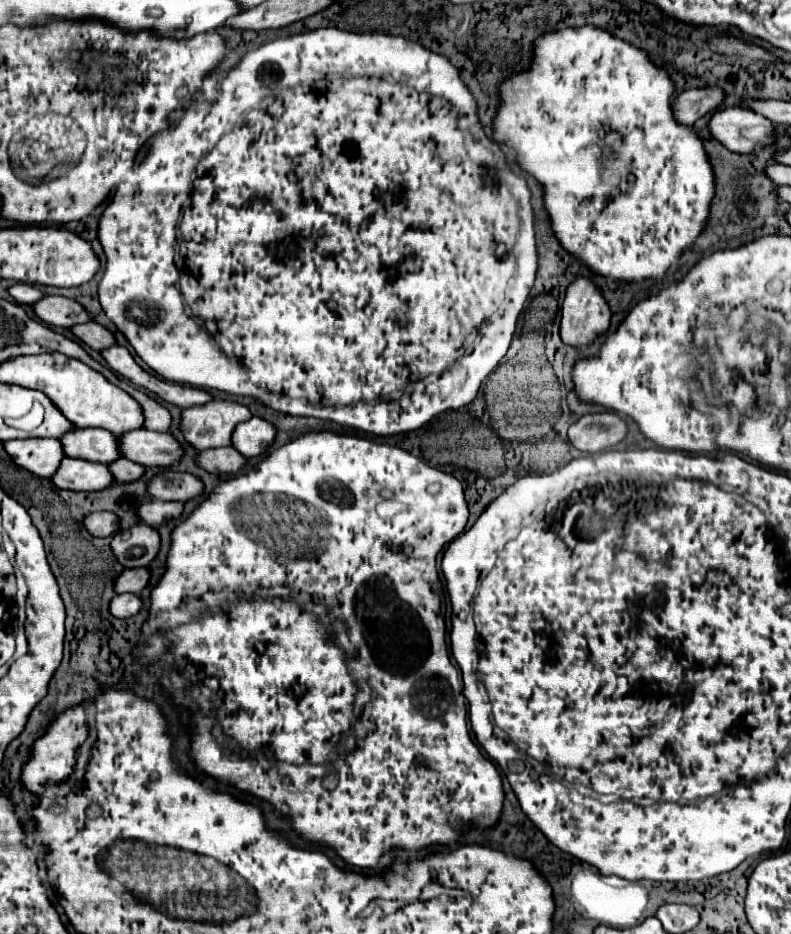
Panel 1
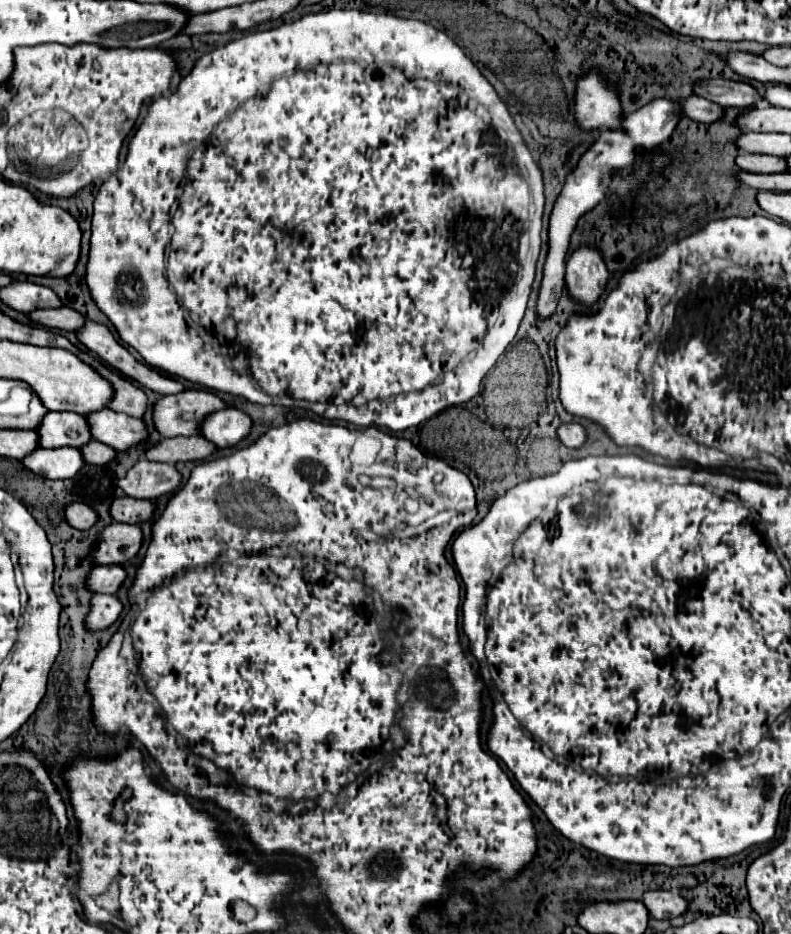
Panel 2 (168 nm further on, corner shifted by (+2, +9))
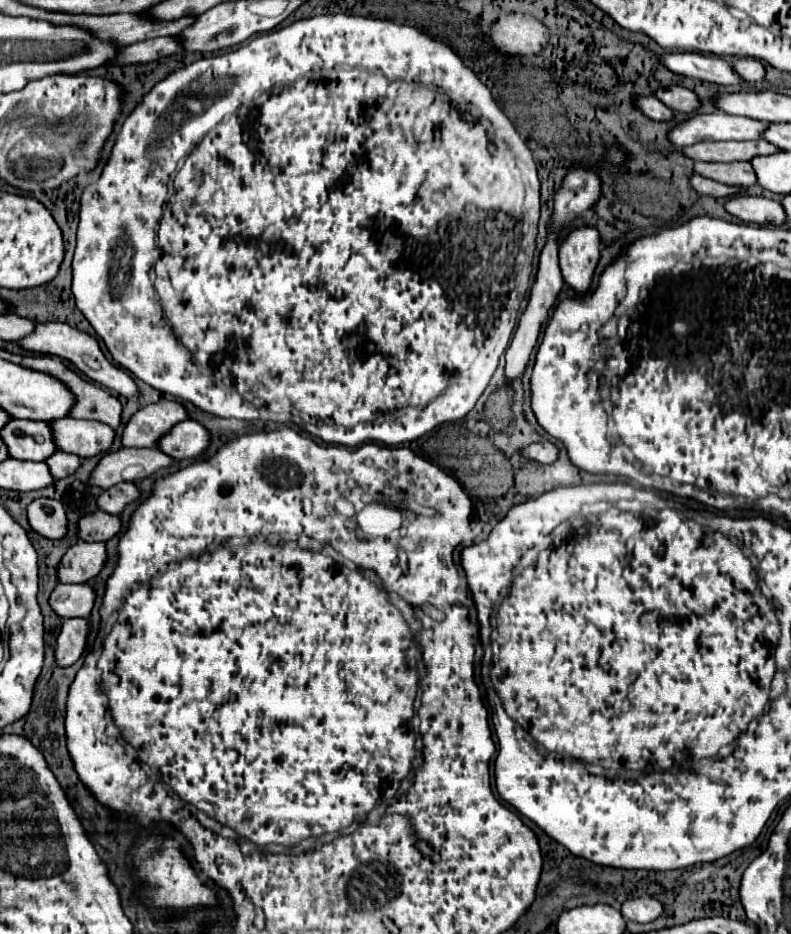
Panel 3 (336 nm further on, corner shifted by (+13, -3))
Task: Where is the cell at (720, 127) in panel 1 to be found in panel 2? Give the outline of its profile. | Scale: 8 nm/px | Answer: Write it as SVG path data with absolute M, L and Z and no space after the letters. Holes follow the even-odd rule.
M689 97L683 101L683 113L687 117L691 117L693 121L711 125L719 119L723 119L723 107L719 107L717 103L709 101L709 99L701 99L701 97Z

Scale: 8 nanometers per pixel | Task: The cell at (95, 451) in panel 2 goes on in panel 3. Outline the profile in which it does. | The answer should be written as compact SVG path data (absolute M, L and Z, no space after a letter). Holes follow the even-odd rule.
M56 451L54 455L50 455L50 459L46 459L46 465L48 465L50 475L54 479L64 479L64 477L72 475L78 469L80 459L76 455L70 455L70 453Z

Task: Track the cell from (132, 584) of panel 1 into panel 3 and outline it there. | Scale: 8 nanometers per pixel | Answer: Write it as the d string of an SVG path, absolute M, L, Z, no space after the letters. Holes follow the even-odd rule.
M86 583L56 585L50 595L50 607L64 619L90 617L90 611L94 607L94 591Z

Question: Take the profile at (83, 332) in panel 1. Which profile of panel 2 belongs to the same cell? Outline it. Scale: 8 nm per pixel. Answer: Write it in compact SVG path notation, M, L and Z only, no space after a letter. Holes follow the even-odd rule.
M59 307L59 309L37 309L31 313L31 319L35 323L41 323L45 327L53 329L65 329L65 331L77 331L81 325L85 325L85 317L71 309L71 307Z

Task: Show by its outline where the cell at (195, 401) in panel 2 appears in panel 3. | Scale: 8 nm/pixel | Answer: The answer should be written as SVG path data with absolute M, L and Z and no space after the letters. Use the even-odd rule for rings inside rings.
M160 401L160 403L154 403L154 405L146 405L146 407L138 409L130 417L130 421L126 423L124 433L122 433L122 447L156 447L158 439L162 435L166 435L176 423L180 423L184 419L188 419L188 413L176 401Z

